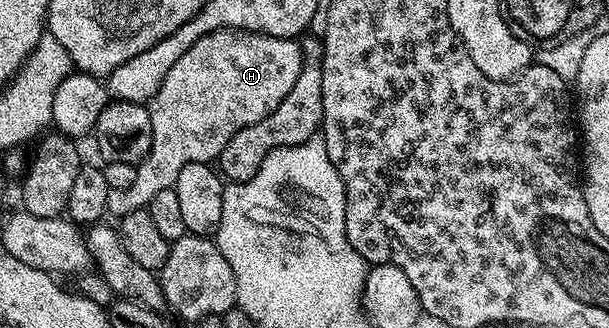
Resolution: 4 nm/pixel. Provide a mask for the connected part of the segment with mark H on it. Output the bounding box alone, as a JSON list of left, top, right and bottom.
[107,28,302,218]

